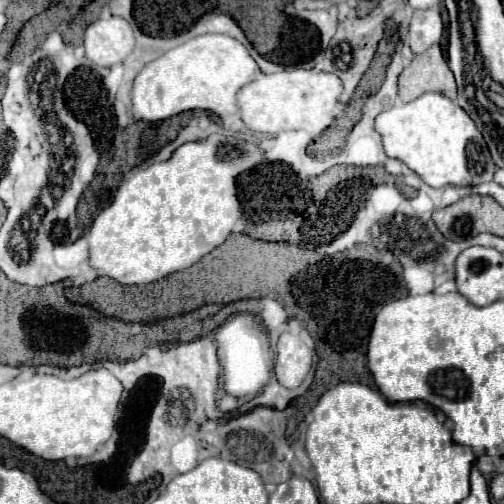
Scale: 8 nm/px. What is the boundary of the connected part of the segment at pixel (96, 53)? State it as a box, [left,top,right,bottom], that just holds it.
[85,13,135,67]

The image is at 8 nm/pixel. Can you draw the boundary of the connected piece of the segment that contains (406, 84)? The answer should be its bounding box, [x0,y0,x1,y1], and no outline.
[399,47,457,101]

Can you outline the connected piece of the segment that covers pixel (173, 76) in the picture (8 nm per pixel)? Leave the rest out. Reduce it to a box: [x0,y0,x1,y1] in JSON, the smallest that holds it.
[131,35,257,123]

